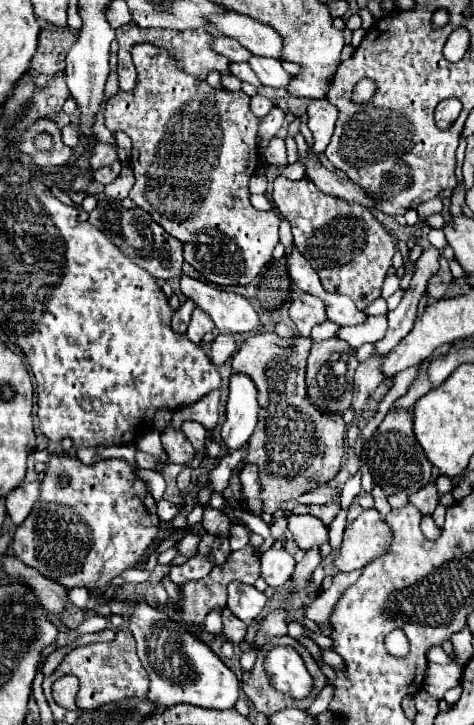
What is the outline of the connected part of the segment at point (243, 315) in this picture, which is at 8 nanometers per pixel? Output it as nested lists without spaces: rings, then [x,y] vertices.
[[[188,275],[180,277],[180,291],[186,299],[192,299],[198,309],[210,315],[220,333],[252,333],[260,327],[260,317],[250,301],[236,293],[202,283]]]

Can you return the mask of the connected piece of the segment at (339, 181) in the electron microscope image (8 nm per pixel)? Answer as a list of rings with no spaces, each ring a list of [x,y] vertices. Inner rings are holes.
[[[308,153],[304,159],[298,155],[298,161],[304,163],[306,167],[306,177],[324,193],[332,195],[332,197],[340,197],[348,203],[358,203],[364,205],[368,209],[374,209],[374,201],[356,185],[352,183],[346,175],[342,173],[334,173],[330,169],[326,169],[320,159],[312,153]]]

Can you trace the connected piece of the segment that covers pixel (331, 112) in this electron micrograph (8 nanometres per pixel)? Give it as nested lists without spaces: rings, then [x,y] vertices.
[[[314,99],[308,105],[306,115],[308,115],[308,129],[312,131],[312,137],[314,137],[312,151],[316,155],[320,155],[320,153],[324,153],[326,145],[330,143],[330,137],[334,133],[334,125],[336,125],[336,119],[338,119],[338,111],[328,101]]]

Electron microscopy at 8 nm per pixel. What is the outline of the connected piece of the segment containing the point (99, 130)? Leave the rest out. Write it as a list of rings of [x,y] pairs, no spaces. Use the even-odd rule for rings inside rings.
[[[102,111],[98,112],[98,119],[96,119],[94,123],[94,133],[96,133],[97,141],[109,143],[117,149],[117,143],[114,137],[112,136],[112,133],[106,128],[104,124],[104,116]]]

